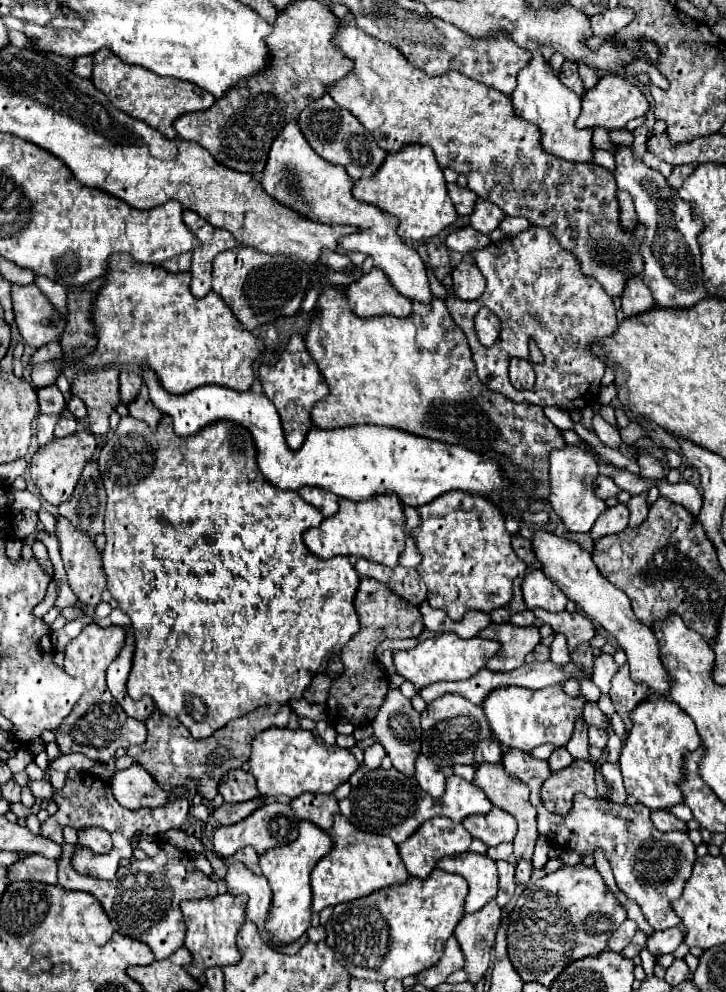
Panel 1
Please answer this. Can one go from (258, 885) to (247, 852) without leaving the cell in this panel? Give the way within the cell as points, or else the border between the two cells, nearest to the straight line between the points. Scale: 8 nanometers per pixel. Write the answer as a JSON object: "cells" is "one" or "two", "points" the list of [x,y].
{"cells":"two","points":[[227,864],[239,861],[240,863],[244,863],[244,865],[248,867],[250,871],[253,871],[255,874],[263,874]]}

